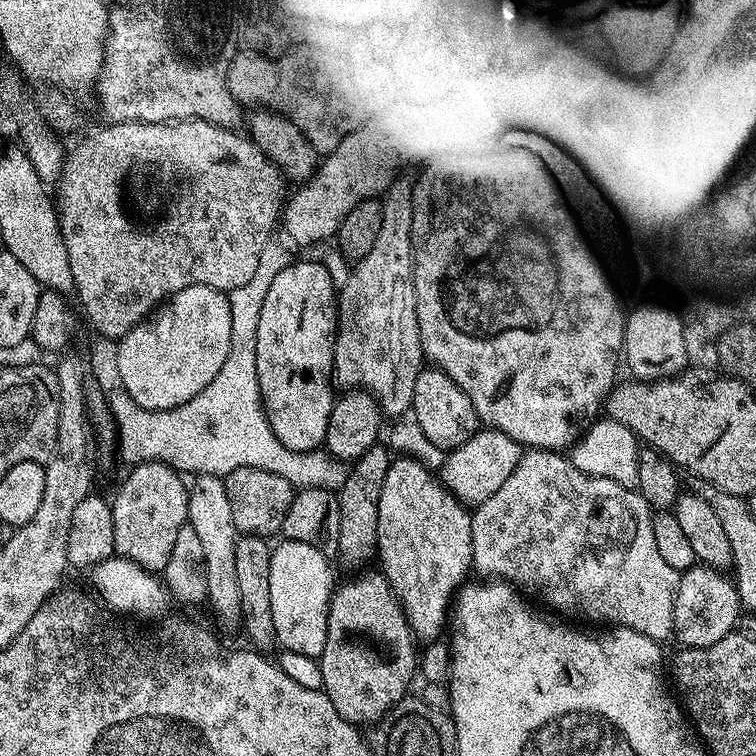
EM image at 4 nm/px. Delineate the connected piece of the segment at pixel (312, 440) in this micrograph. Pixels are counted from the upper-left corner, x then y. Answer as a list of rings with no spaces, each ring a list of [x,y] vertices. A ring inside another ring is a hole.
[[[312,260],[289,262],[270,282],[266,302],[258,314],[256,331],[256,377],[260,387],[259,401],[268,416],[268,424],[286,446],[295,452],[314,452],[323,445],[326,426],[330,422],[334,403],[334,373],[332,370],[332,345],[336,343],[336,310],[338,292],[332,289],[332,276]]]

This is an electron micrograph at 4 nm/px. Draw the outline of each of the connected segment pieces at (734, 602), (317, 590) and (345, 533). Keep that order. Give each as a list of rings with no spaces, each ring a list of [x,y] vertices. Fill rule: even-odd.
[[[697,566],[689,568],[680,576],[680,585],[674,598],[672,623],[672,636],[677,640],[677,645],[685,648],[714,646],[716,642],[722,642],[722,638],[737,631],[736,619],[740,615],[742,609],[736,585],[723,571]]]
[[[297,540],[277,543],[270,558],[270,614],[274,614],[277,645],[284,652],[318,658],[326,646],[328,604],[334,583],[329,557]]]
[[[377,446],[366,450],[348,468],[348,477],[338,490],[338,560],[344,564],[364,564],[377,555],[378,498],[382,498],[382,486],[386,482],[386,470],[390,470],[394,456],[387,447]]]

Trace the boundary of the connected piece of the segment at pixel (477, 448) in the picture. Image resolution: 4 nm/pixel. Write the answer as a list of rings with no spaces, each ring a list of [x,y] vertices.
[[[481,427],[462,446],[451,449],[444,457],[444,465],[438,469],[438,480],[465,506],[486,502],[501,489],[506,478],[518,466],[522,455],[521,445],[497,432],[494,428]]]

